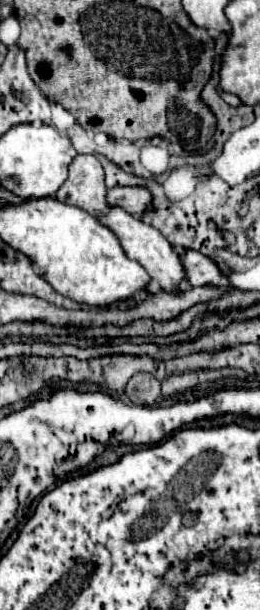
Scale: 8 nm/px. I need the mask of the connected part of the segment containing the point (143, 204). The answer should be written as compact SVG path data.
M145 186L111 188L107 192L107 202L121 206L127 214L135 218L141 218L145 212L153 210L153 194Z

